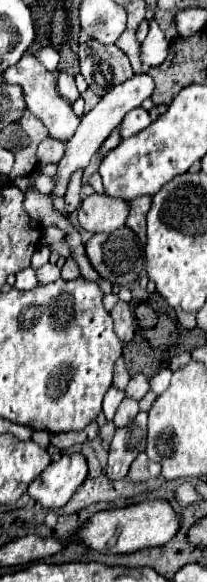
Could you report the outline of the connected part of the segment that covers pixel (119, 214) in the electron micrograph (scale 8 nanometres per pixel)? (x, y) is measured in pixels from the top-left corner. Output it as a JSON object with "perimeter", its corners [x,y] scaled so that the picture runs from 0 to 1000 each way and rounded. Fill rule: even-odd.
{"perimeter":[[[435,335],[396,345],[377,359],[386,387],[435,397],[560,397],[609,383],[618,373],[618,349],[589,342],[541,342],[531,335]]]}

